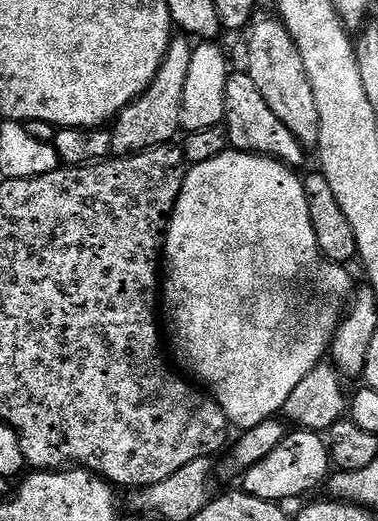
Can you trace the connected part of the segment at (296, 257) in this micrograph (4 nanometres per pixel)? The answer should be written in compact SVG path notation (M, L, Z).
M231 149L217 155L217 159L197 163L184 172L179 198L171 213L171 219L167 222L165 276L161 281L161 313L165 318L166 344L169 349L171 344L171 349L179 360L178 368L195 373L194 380L215 398L216 403L225 411L228 422L234 428L236 425L239 431L252 429L257 427L257 423L270 421L276 415L282 414L285 399L293 395L293 387L297 387L297 383L301 383L301 379L305 379L305 375L309 375L313 367L324 364L331 348L331 341L335 338L335 329L353 292L351 277L346 273L348 270L327 260L317 247L317 235L313 235L313 219L309 219L309 203L305 199L303 177L295 173L298 172L292 166L284 165L283 162L275 161L271 157Z

